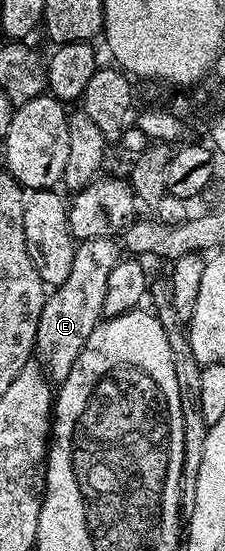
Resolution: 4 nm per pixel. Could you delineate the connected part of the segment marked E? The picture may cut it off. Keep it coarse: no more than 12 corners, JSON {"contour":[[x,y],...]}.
{"contour":[[117,240],[75,248],[47,296],[34,348],[51,382],[68,379],[103,320]]}

